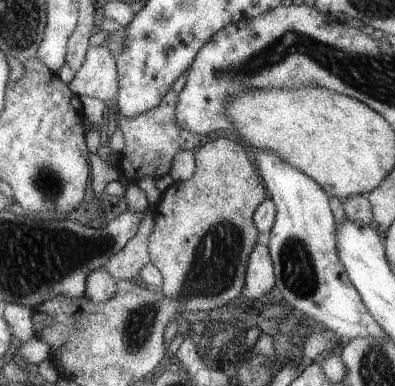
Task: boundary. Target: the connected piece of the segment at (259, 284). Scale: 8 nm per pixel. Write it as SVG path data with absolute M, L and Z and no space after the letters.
M261 231L257 235L255 246L247 259L243 286L238 297L252 301L273 288L274 274L268 253L268 240L267 231Z

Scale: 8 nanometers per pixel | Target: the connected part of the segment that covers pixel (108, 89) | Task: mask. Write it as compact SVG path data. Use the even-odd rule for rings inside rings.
M105 44L88 47L81 68L67 84L78 97L95 97L110 107L117 94L114 58Z

